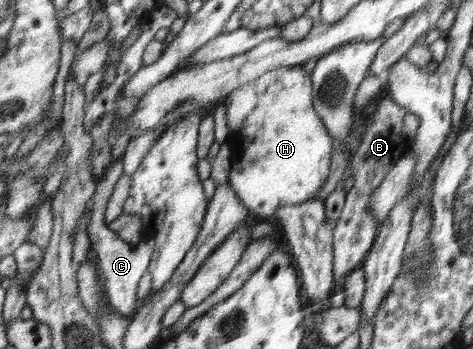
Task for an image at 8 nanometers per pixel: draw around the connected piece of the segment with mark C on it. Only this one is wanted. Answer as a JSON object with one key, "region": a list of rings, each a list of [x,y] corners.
{"region":[[[122,158],[117,160],[111,159],[111,164],[103,176],[103,180],[96,183],[96,190],[91,199],[92,213],[87,226],[88,237],[91,241],[91,249],[96,253],[96,261],[98,262],[98,271],[100,277],[104,280],[106,293],[110,305],[122,313],[132,317],[136,311],[137,290],[142,275],[148,271],[151,255],[157,247],[155,239],[149,239],[140,242],[138,246],[131,246],[125,241],[118,238],[115,232],[109,230],[105,222],[104,215],[109,198],[113,193],[114,185],[123,174]]]}

